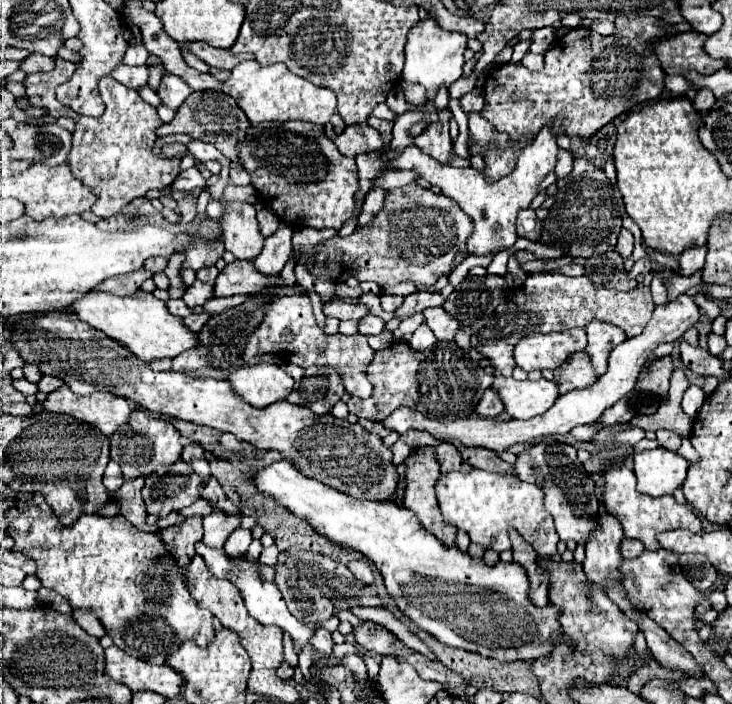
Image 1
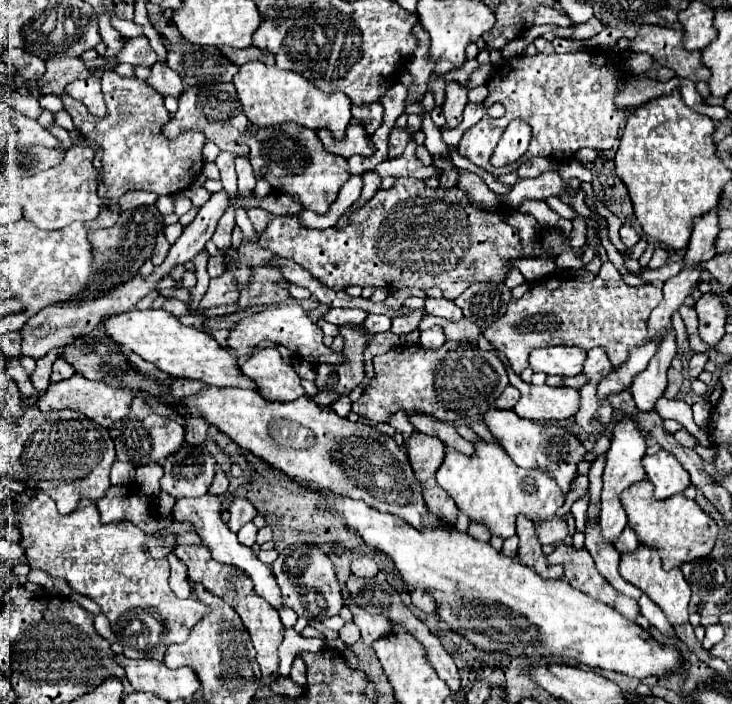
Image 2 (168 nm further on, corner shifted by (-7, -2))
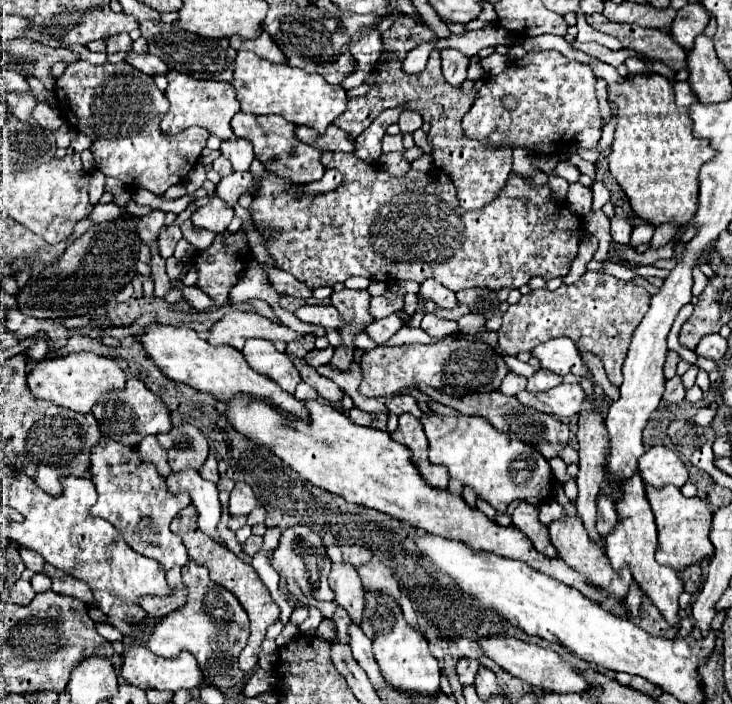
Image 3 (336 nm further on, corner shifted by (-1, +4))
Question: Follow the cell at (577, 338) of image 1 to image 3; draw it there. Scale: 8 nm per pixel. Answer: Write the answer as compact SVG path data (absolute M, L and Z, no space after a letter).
M556 338L548 340L532 350L532 354L540 360L542 368L552 370L554 374L578 374L578 376L590 376L590 370L586 370L574 342L570 338Z

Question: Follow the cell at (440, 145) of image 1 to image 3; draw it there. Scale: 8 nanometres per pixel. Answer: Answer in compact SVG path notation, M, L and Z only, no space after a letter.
M440 50L440 54L442 54L442 72L446 82L450 82L452 86L462 86L462 82L466 80L470 58L460 50Z

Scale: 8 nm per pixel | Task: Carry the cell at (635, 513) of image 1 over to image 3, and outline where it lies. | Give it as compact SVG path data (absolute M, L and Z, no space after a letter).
M646 486L646 496L652 506L656 526L658 526L658 550L656 560L660 564L672 566L674 570L684 570L696 562L702 562L704 558L710 558L714 554L714 546L708 538L712 512L708 504L702 498L686 498L682 496L680 488L676 486Z

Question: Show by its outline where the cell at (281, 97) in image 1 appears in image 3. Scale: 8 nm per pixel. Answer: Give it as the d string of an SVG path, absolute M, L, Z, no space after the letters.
M250 50L238 52L232 86L236 90L236 100L242 104L242 112L278 114L296 126L314 128L318 134L326 132L332 120L346 110L348 102L346 92L330 86L320 74L308 74L288 64L270 64Z

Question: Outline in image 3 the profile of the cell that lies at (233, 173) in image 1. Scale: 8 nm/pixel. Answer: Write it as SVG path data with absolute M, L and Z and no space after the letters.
M228 140L228 142L222 142L220 146L220 152L222 156L226 156L232 166L234 166L234 172L244 172L250 168L252 160L254 160L254 150L252 150L252 144L246 142L246 140Z

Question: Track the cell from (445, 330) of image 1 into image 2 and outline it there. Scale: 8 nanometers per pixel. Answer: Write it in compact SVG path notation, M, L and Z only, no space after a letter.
M428 298L424 310L426 310L426 314L434 314L434 316L446 318L446 320L450 320L450 322L458 322L458 320L462 320L462 312L460 312L460 308L458 308L454 302L446 300L446 298L440 298L440 300L436 300L436 298Z

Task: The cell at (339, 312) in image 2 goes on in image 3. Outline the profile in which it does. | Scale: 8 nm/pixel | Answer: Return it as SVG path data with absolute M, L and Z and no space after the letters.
M328 304L328 306L300 306L294 316L302 322L310 322L310 324L316 324L316 326L322 326L322 328L340 328L344 324L342 316L338 314L338 310Z

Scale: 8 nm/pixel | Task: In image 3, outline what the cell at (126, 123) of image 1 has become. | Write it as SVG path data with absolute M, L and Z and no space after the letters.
M74 62L56 80L54 94L58 100L58 110L62 110L62 116L74 122L74 126L82 134L92 138L90 150L94 154L96 168L104 176L122 180L126 188L134 188L134 190L144 188L154 194L164 194L170 186L184 184L186 174L190 172L190 168L194 168L194 164L198 164L200 152L204 150L208 140L208 132L200 126L190 126L174 136L164 134L160 130L160 120L168 112L168 98L158 90L152 76L142 74L128 62L120 62L120 64L106 62L102 66L94 66L90 62Z

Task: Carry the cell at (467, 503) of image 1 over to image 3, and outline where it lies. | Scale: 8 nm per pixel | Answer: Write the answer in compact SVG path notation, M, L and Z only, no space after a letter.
M426 412L422 416L422 426L430 444L430 462L446 466L450 478L458 478L462 484L472 486L476 494L490 502L498 512L506 512L508 504L514 500L544 504L552 496L554 486L548 460L534 446L498 432L486 418Z

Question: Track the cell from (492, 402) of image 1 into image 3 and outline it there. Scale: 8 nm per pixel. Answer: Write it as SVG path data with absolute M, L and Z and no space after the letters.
M508 372L508 376L502 380L500 392L506 394L506 396L514 396L516 392L520 392L524 388L526 388L526 378L524 376L518 376L514 372Z

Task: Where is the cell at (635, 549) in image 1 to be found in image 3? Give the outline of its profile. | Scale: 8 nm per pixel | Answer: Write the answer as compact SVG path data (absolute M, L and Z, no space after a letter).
M598 492L598 500L596 500L596 506L598 506L598 518L596 518L596 530L600 536L606 536L610 534L610 530L614 530L618 518L616 518L616 508L614 508L614 502L604 494L604 492Z

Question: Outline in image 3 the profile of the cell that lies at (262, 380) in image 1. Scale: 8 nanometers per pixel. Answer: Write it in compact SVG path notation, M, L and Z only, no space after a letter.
M246 340L246 346L244 346L242 354L246 356L248 364L256 372L266 374L282 390L294 394L294 390L296 390L296 386L300 382L300 374L294 368L292 360L286 354L278 352L272 342L266 342L266 340Z

